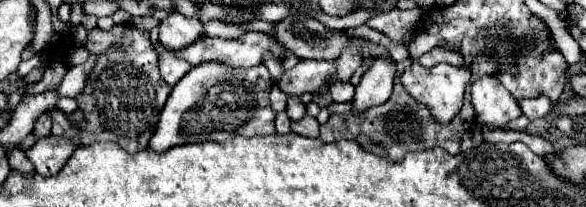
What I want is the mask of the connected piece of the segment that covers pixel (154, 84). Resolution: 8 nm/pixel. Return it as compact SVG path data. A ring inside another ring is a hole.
M118 24L108 32L94 28L88 32L82 46L90 54L98 54L98 62L90 70L84 90L76 96L78 112L84 114L84 124L74 124L66 112L52 108L48 110L52 118L52 134L74 138L82 146L104 140L116 142L126 152L146 150L150 136L156 130L160 110L172 90L160 76L150 32L138 30L132 24ZM114 46L118 46L118 50L114 50Z

